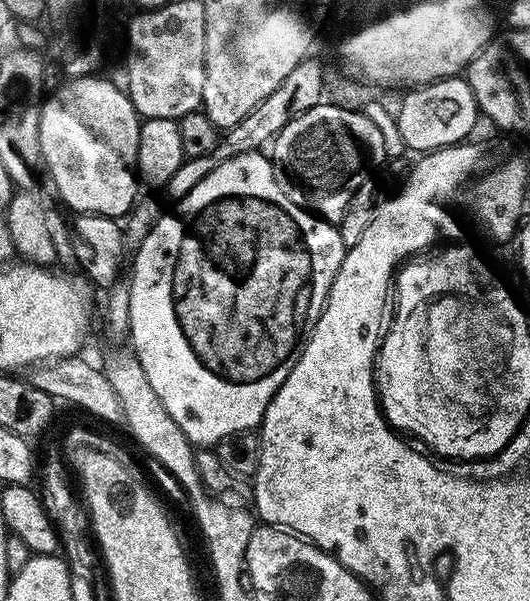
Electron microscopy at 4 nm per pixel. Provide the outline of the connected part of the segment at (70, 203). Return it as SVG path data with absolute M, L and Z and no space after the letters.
M101 75L75 76L45 97L40 114L40 130L48 134L48 142L42 145L41 163L44 168L46 164L45 171L56 182L58 200L71 213L122 218L134 207L139 195L137 192L140 192L136 179L140 117L130 97L119 85L117 88L112 81L102 79Z

